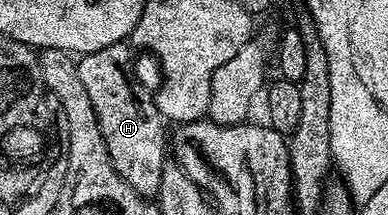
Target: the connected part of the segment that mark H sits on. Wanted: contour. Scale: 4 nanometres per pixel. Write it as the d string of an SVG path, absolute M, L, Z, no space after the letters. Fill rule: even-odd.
M127 41L115 42L106 48L98 48L98 52L83 55L76 67L78 76L82 76L82 84L86 84L90 104L94 104L114 168L130 188L145 196L156 196L160 192L162 168L166 165L166 119L158 112L155 97L149 91L147 94L143 84L136 82L132 75L132 53L133 47Z

